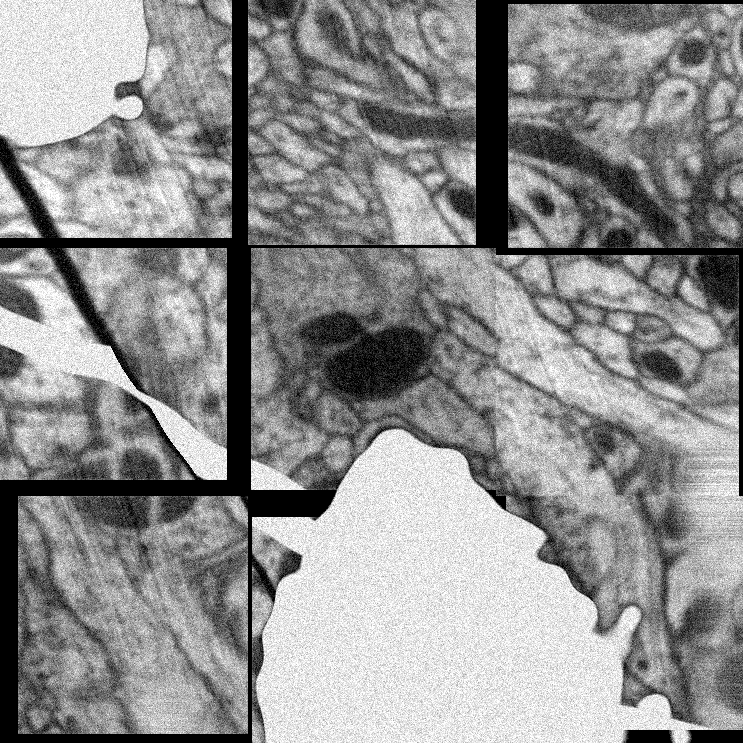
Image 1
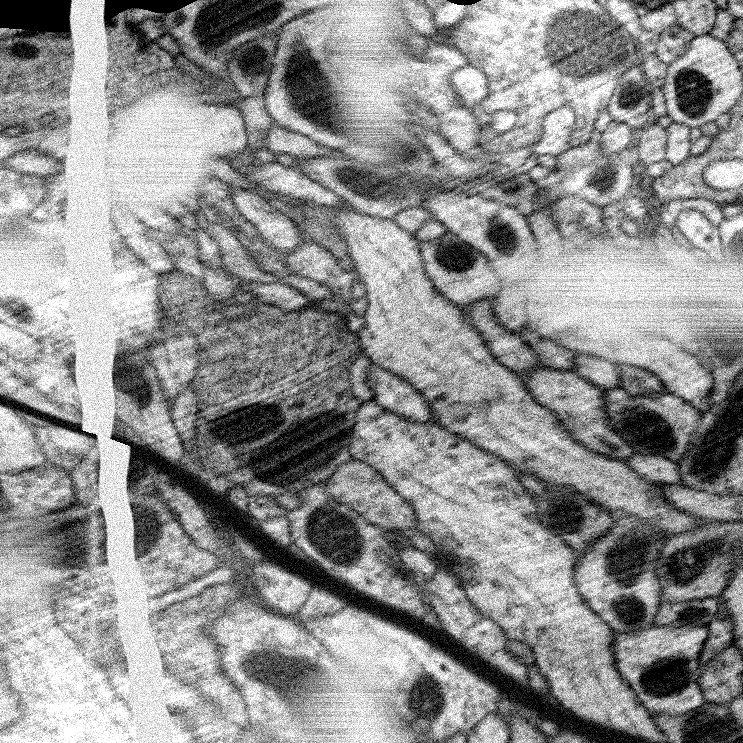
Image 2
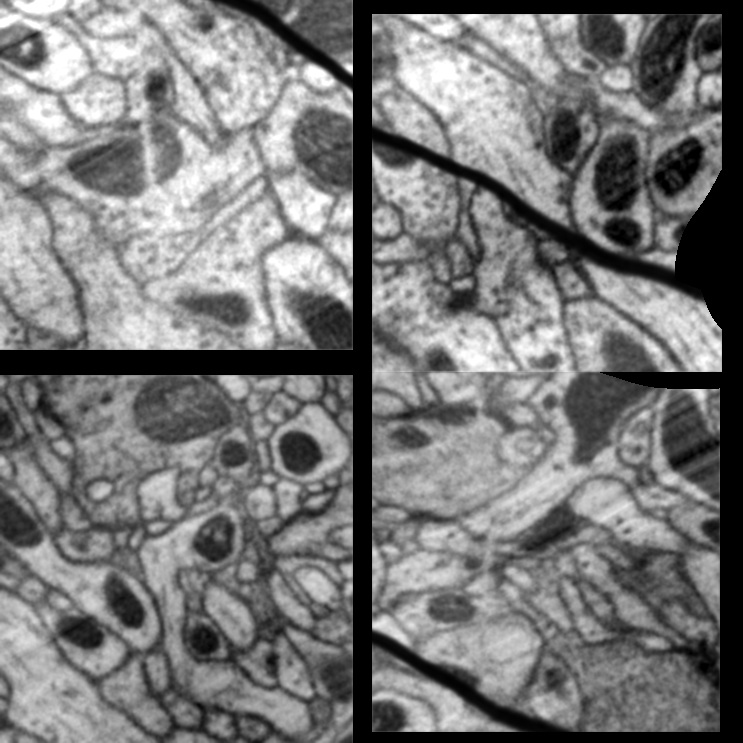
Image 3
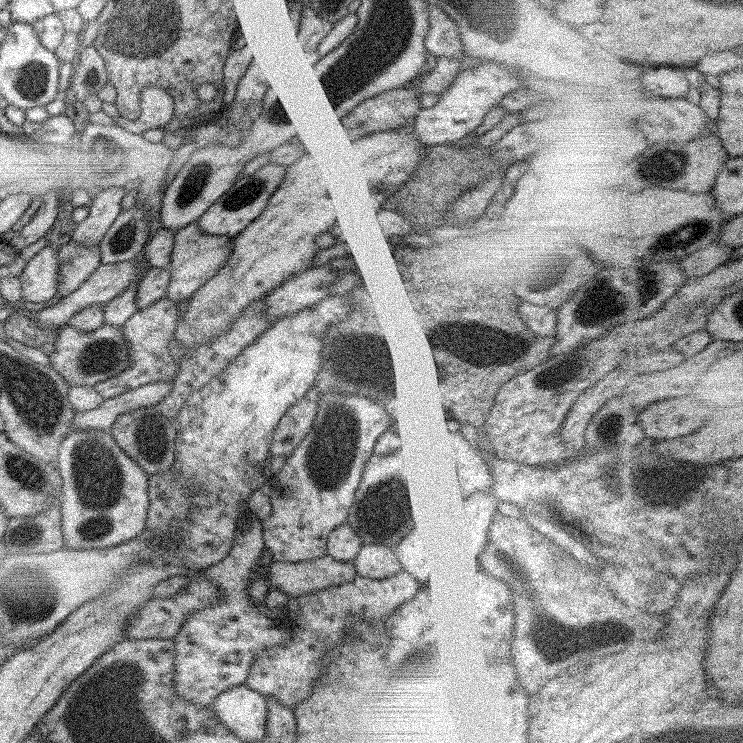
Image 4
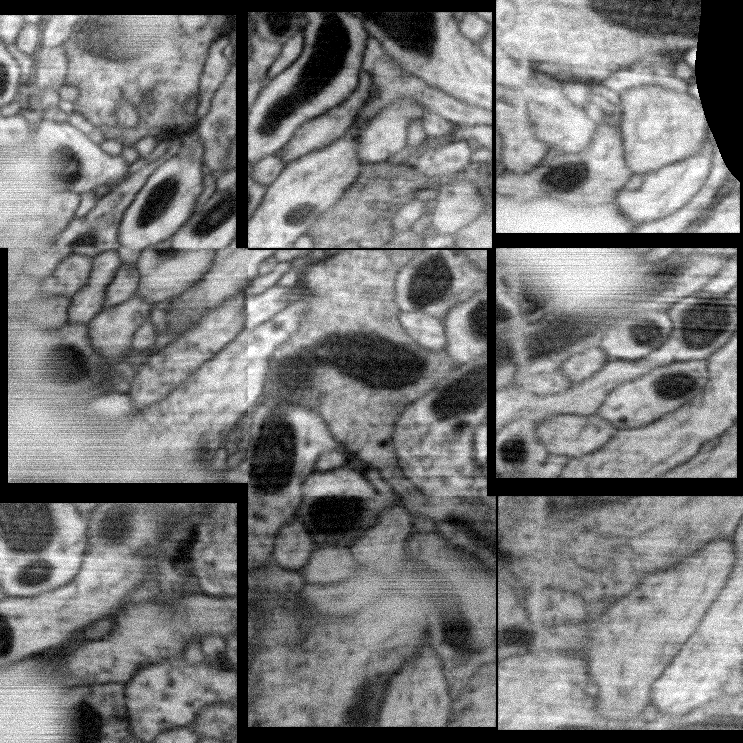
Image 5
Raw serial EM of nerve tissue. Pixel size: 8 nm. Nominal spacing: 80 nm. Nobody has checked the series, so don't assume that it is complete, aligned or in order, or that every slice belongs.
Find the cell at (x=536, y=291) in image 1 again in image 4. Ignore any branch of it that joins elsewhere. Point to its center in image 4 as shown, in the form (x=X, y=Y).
(x=158, y=249)

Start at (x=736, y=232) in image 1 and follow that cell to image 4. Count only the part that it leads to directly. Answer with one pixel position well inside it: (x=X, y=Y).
(x=45, y=218)

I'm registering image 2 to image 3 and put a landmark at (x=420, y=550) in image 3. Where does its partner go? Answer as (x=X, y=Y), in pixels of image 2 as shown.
(x=2, y=168)

